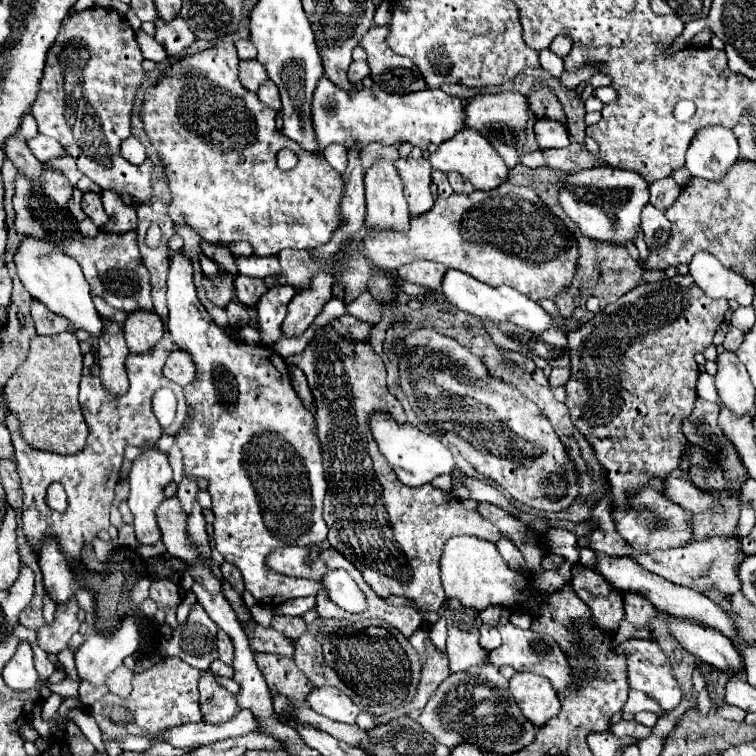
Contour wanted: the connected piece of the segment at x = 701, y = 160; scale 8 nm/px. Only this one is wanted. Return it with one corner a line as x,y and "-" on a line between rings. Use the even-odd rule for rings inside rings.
722,126
698,130
686,152
686,168
690,174
706,180
720,180
736,160
738,142
732,130

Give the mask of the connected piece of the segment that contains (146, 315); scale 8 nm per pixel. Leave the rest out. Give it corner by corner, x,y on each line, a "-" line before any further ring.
130,312
124,338
130,352
148,352
164,336
162,318
156,312

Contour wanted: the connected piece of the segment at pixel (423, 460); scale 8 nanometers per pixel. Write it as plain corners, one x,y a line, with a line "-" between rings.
374,412
370,416
370,432
378,444
378,450
390,462
398,480
406,486
416,488
416,486
428,484
432,478
436,478
440,474
450,474
454,468
454,458
452,458
450,450
440,440
418,430
416,426
412,426
408,422
398,424
390,414

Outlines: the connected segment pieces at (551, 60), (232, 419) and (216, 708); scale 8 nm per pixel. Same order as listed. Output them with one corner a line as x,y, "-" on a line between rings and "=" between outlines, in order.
548,48
540,50
540,66
542,66
544,70
548,70
548,72
550,72
552,76
556,76
556,78
560,78
560,74
562,74
562,70
564,70
562,58
558,58
556,54
552,54
=
178,254
170,260
168,274
168,330
174,344
192,354
196,364
196,378
184,386
188,404
188,418
174,436
176,446
184,454
184,472
208,480
214,512
214,540
216,550
226,562
240,568
246,590
264,606
280,606
286,600
316,596
320,584
314,580
282,576
266,566
266,556
282,546
308,546
326,540
328,526
322,518
322,500
326,494
326,480
322,468
320,442
312,432
314,418
294,392
290,372
284,358
270,348
246,346
240,340
226,336
214,324
206,308
200,304
192,280
192,264
=
204,670
198,682
200,688
200,708
206,724
222,724
234,716
238,710
234,694
216,682
212,670

